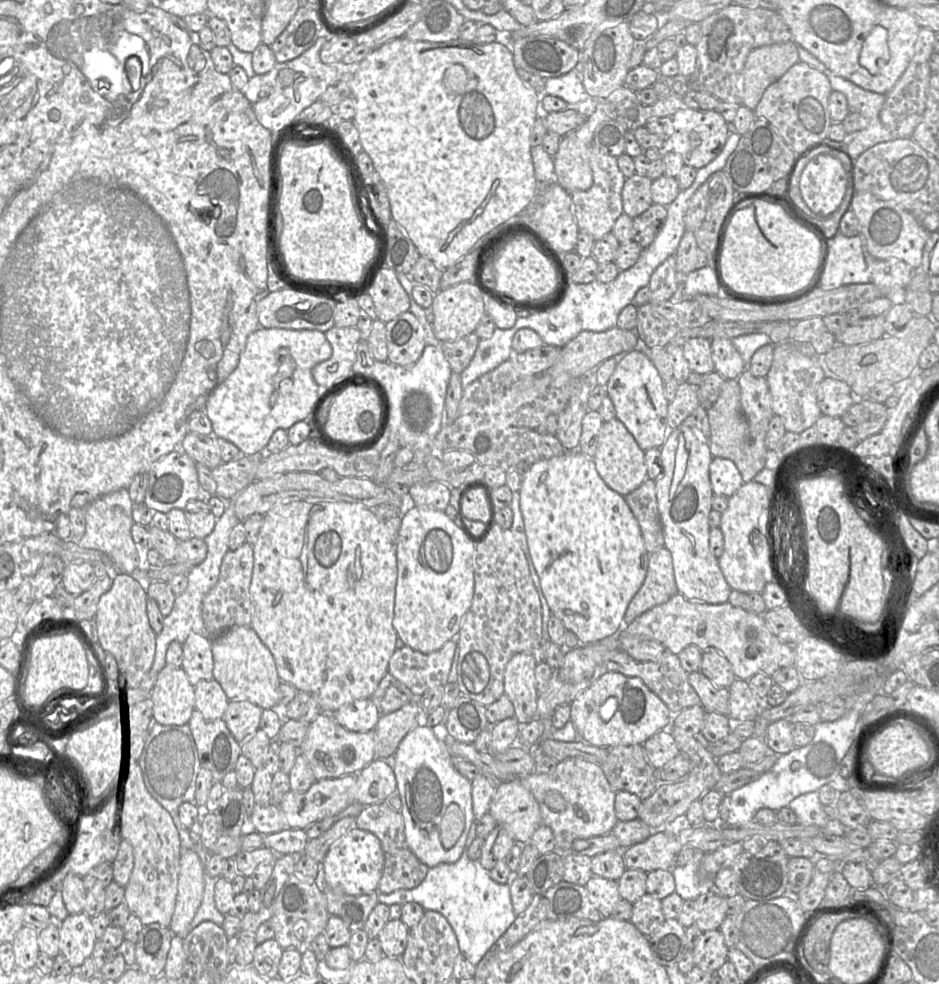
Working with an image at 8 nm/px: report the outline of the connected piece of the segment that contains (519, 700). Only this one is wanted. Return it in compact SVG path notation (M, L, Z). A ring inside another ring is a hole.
M517 653L505 667L504 694L513 703L514 717L521 725L533 720L537 710L536 666L531 653Z

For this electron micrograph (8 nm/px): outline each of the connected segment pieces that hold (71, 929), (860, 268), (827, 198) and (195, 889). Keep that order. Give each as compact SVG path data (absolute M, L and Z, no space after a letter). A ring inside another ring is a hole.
M85 913L69 914L59 923L60 954L77 968L91 957L97 942L91 917Z
M837 233L830 238L827 265L821 289L871 282L863 253L861 236L847 237Z
M819 154L809 160L799 181L804 203L817 218L828 217L841 205L850 174L847 166L827 154Z
M181 848L179 880L175 910L169 926L173 935L184 939L187 928L202 902L205 889L205 869L194 849Z

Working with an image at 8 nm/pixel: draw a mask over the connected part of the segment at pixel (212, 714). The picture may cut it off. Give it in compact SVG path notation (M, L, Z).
M203 680L195 686L195 709L205 719L221 719L228 704L229 699L216 680Z

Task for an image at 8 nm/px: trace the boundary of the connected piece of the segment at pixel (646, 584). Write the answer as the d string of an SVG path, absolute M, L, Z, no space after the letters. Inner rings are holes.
M663 547L650 553L645 580L630 601L624 615L624 625L631 623L649 609L667 602L678 593L671 552Z

